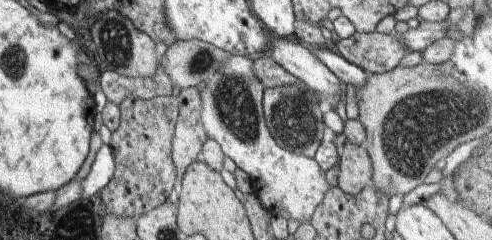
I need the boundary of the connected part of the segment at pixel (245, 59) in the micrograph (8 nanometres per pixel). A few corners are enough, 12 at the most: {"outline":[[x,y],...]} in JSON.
{"outline":[[253,56],[199,90],[200,122],[276,218],[307,223],[330,190],[268,130]]}

